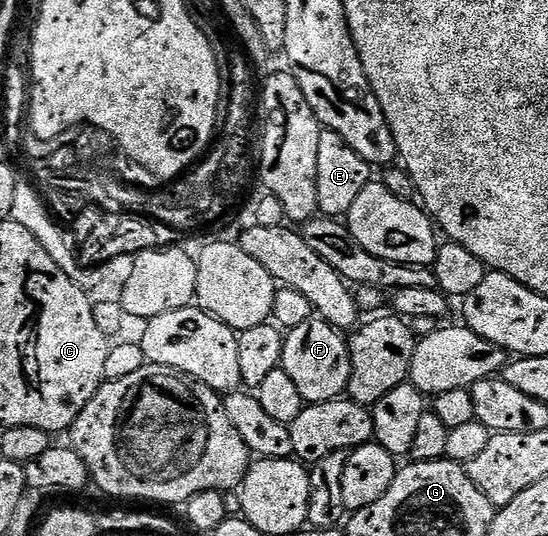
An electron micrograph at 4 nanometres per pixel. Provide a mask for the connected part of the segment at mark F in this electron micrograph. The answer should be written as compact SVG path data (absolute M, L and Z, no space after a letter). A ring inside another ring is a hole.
M312 318L286 333L281 366L285 374L293 378L301 398L307 404L324 404L340 399L346 393L351 377L351 346L348 337L327 321Z

